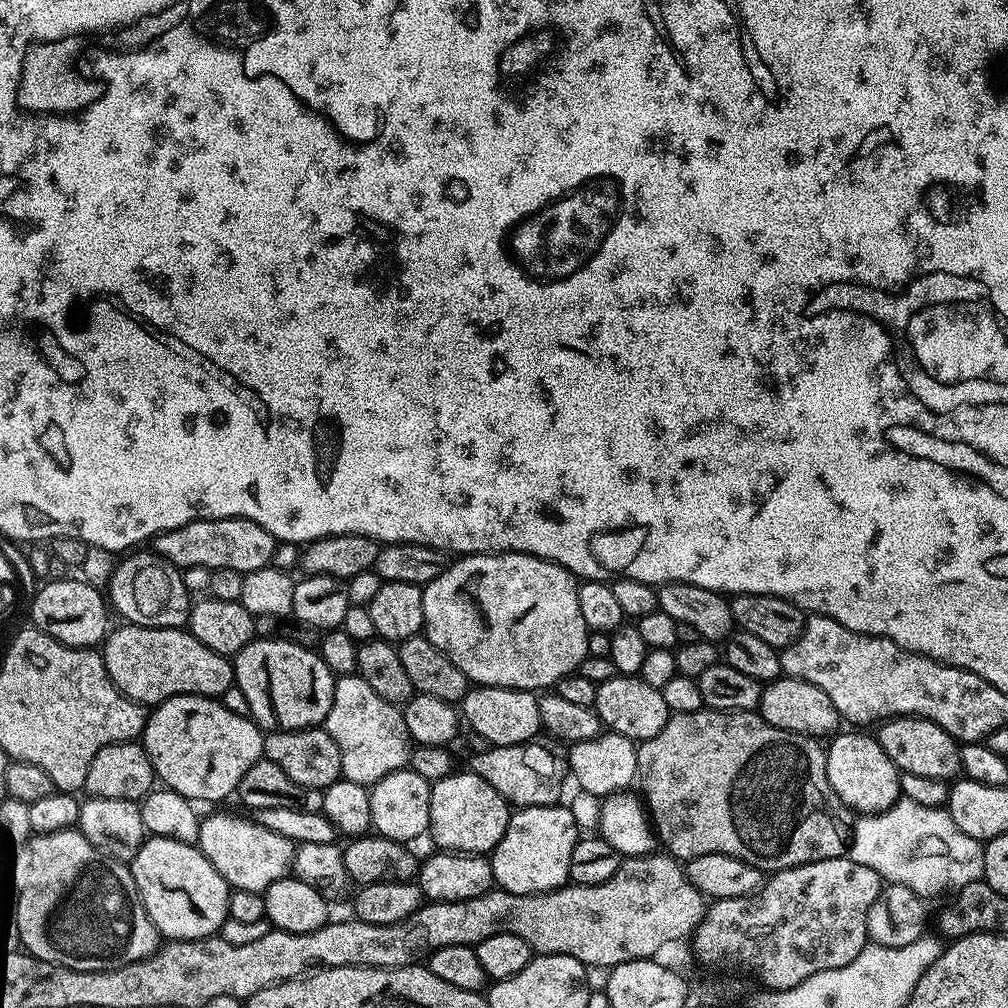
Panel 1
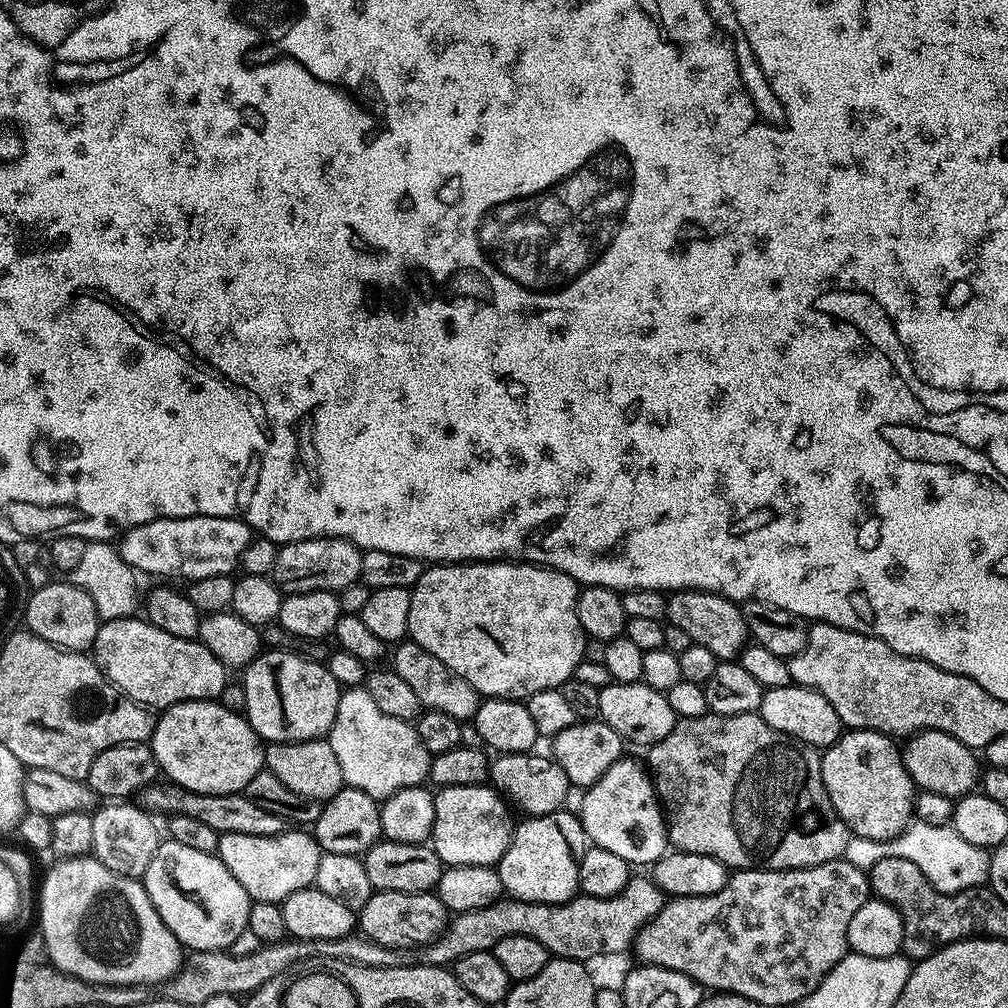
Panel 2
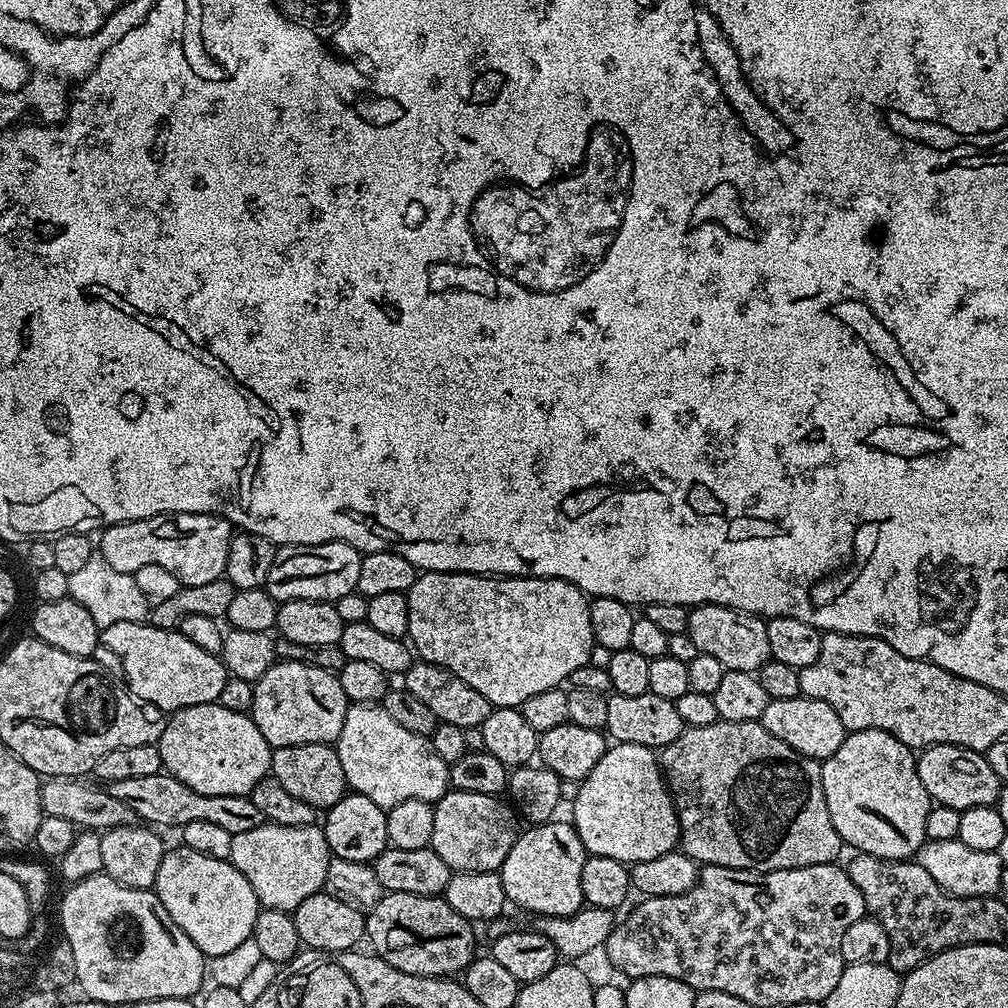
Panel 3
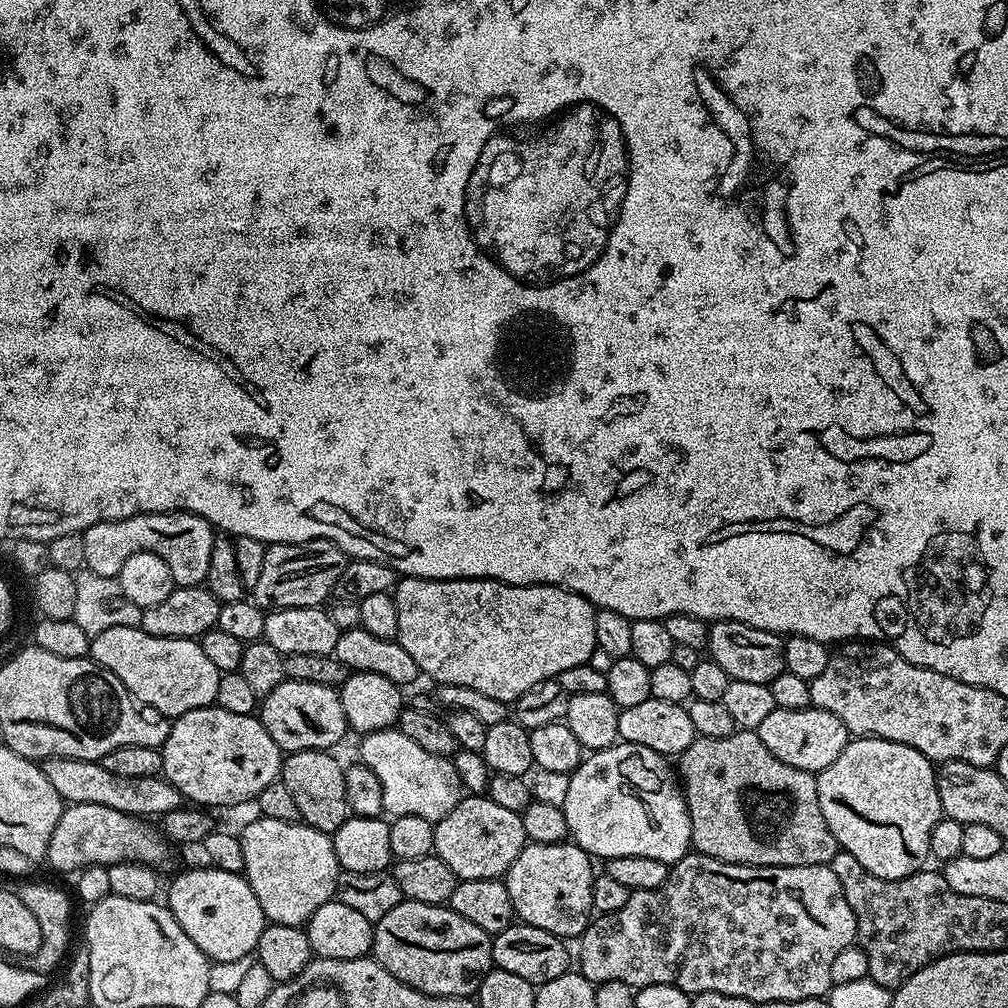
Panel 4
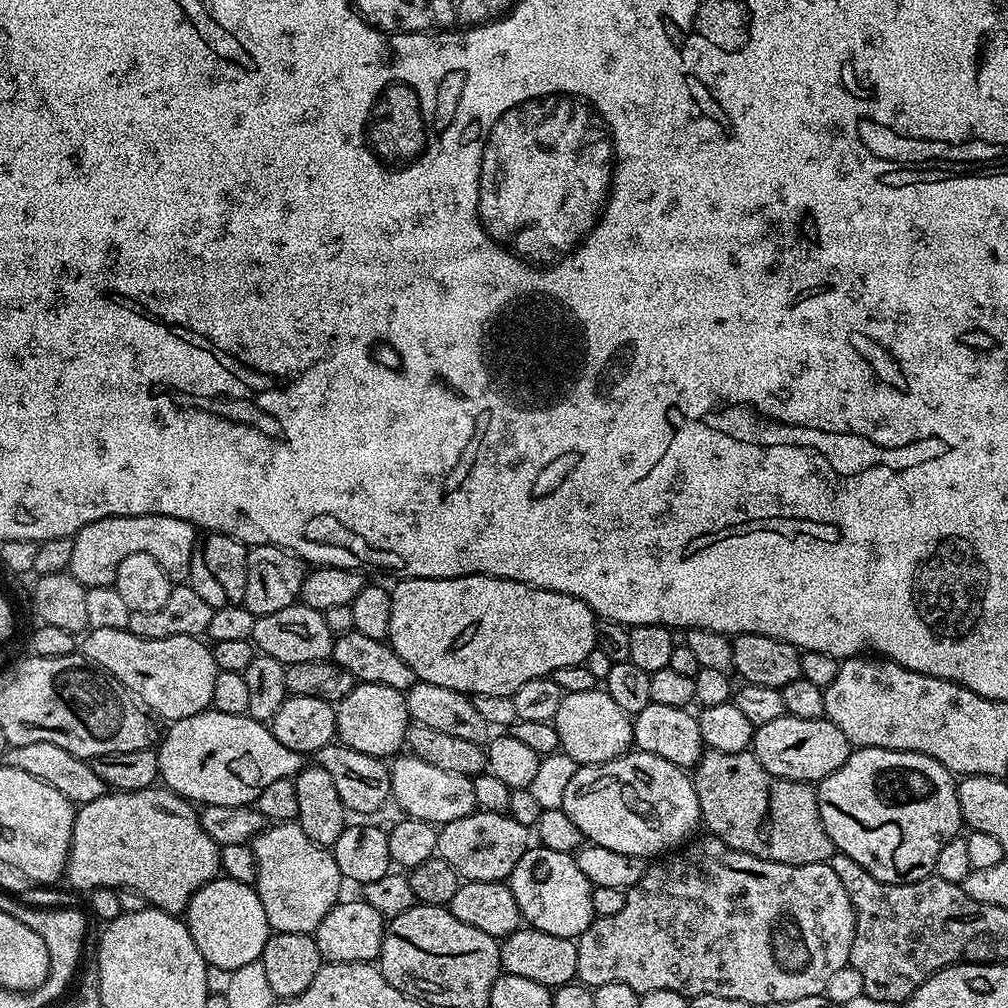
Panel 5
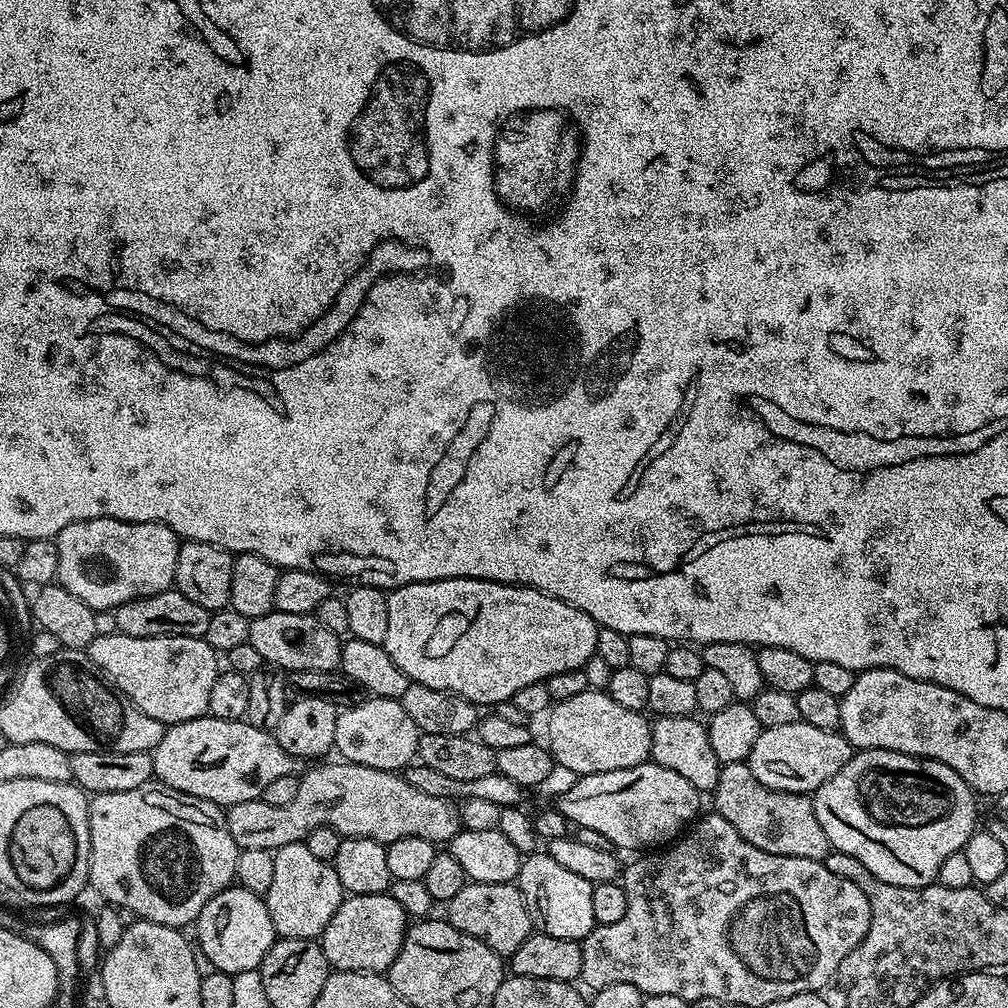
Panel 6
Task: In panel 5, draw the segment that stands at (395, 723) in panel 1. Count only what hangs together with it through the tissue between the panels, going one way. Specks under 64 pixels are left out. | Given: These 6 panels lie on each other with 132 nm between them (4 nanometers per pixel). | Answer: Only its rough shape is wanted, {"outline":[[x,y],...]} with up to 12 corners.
{"outline":[[400,754],[391,799],[437,826],[477,811],[472,777]]}

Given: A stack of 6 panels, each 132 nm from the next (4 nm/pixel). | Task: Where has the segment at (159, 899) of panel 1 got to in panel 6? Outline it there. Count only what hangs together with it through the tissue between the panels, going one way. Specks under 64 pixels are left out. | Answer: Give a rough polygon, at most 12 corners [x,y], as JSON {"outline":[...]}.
{"outline":[[214,894],[194,922],[215,971],[259,969],[278,939],[264,897]]}

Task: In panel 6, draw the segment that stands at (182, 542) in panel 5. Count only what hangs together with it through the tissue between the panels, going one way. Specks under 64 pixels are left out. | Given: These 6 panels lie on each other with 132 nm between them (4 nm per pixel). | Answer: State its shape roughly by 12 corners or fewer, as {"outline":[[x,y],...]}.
{"outline":[[99,516],[55,536],[56,580],[106,612],[176,582],[181,541]]}

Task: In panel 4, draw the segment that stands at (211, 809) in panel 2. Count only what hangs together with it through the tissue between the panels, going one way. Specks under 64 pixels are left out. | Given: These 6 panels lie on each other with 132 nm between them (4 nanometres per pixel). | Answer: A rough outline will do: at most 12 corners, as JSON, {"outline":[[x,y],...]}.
{"outline":[[94,760],[42,767],[69,804],[159,818],[182,806],[163,775],[125,778]]}

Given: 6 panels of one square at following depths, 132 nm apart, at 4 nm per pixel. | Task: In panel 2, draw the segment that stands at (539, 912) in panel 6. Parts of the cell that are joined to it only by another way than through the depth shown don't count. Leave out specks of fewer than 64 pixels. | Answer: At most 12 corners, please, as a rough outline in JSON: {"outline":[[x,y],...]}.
{"outline":[[579,815],[528,816],[499,862],[513,900],[577,895]]}

